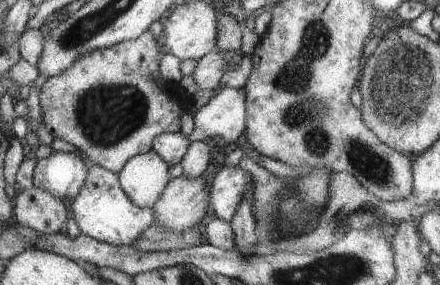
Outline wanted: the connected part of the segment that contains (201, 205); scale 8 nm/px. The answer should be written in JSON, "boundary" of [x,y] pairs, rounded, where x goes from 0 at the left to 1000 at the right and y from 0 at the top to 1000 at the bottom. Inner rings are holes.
{"boundary":[[[461,618],[393,625],[375,653],[361,702],[348,716],[348,751],[357,758],[357,779],[348,779],[348,793],[370,793],[370,800],[393,807],[393,814],[434,807],[448,779],[475,765],[475,646],[466,639]]]}

